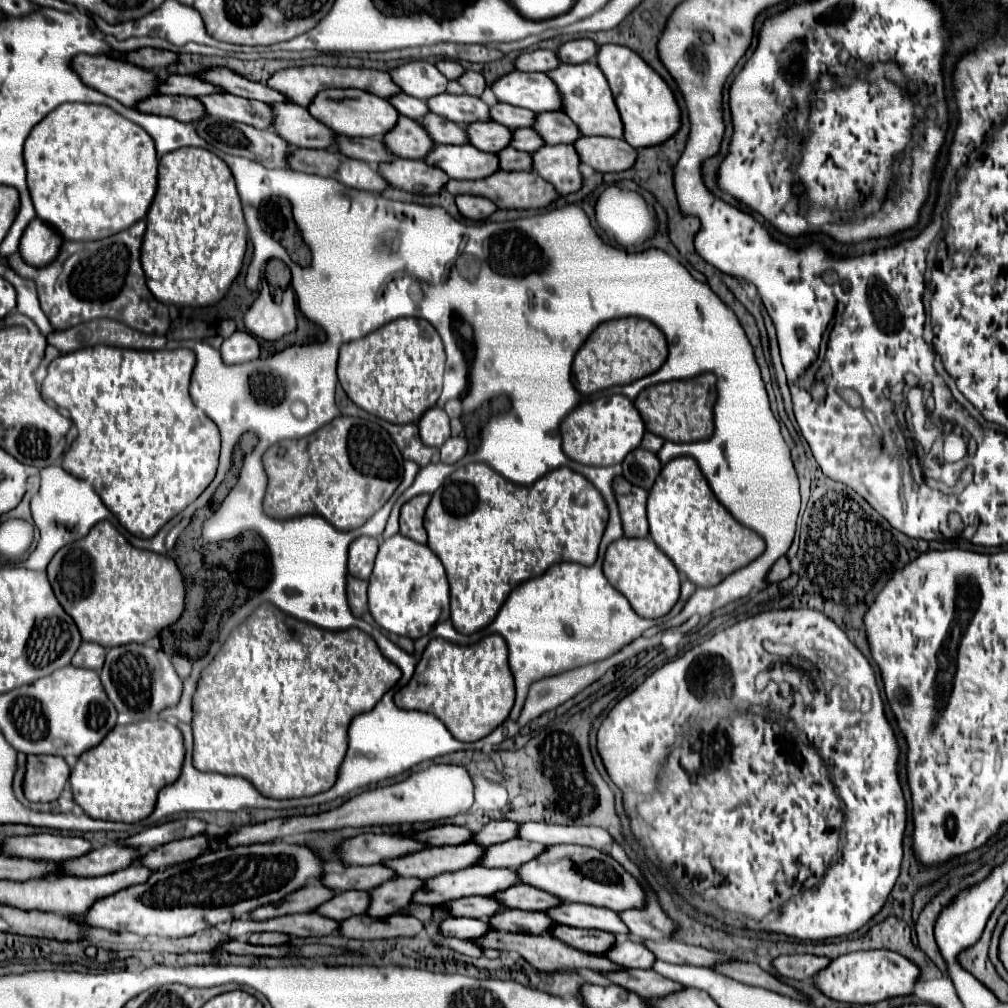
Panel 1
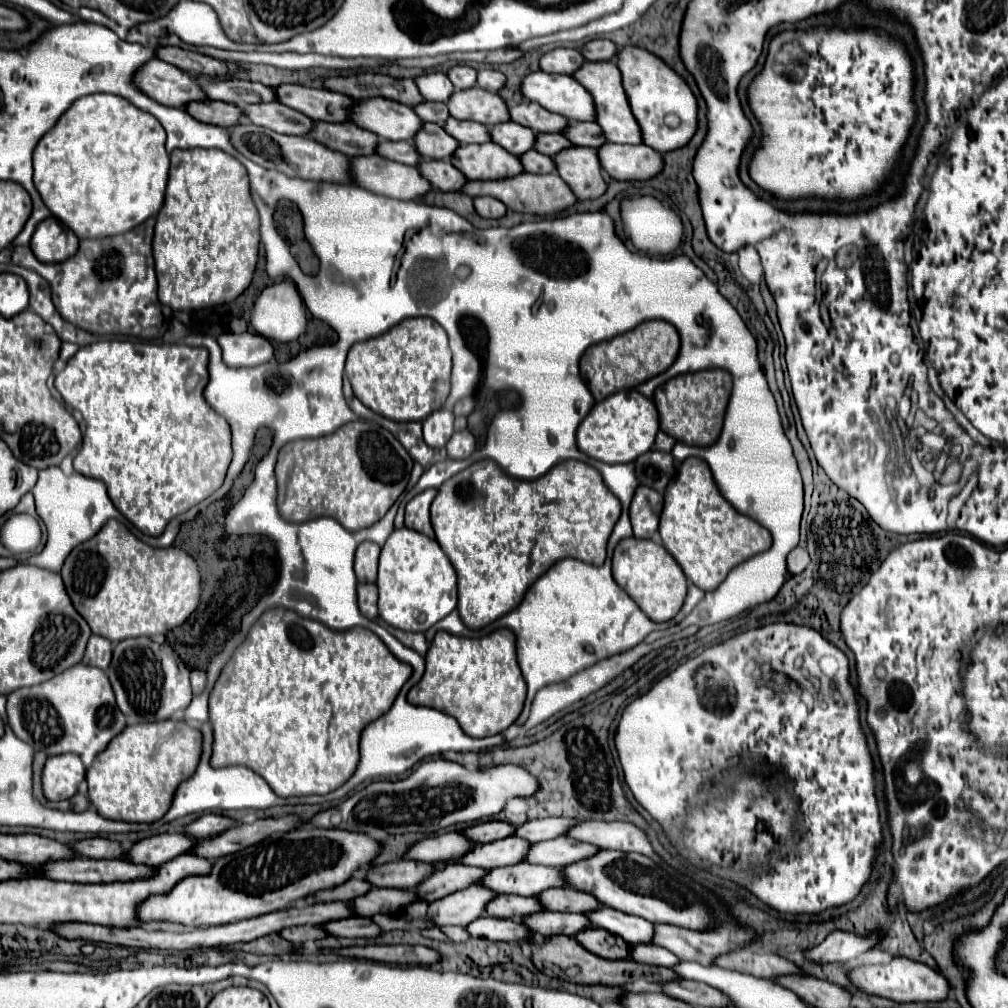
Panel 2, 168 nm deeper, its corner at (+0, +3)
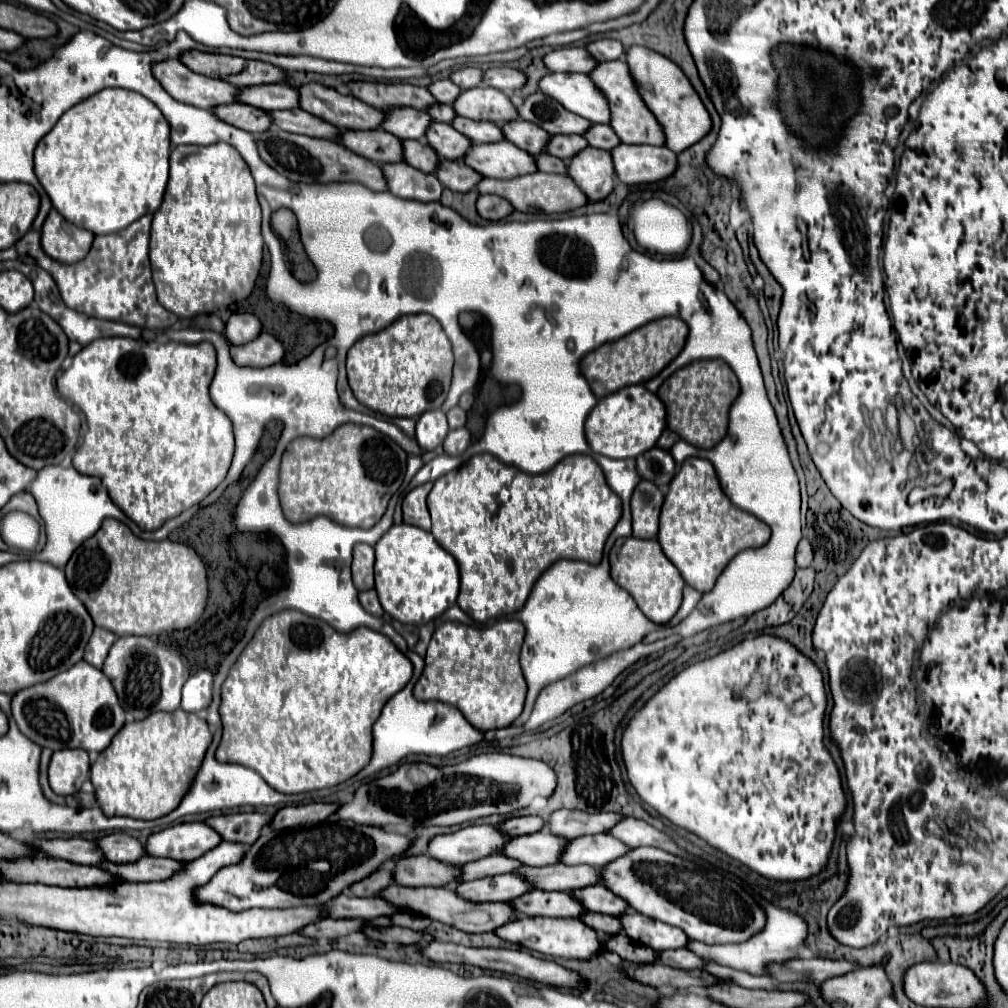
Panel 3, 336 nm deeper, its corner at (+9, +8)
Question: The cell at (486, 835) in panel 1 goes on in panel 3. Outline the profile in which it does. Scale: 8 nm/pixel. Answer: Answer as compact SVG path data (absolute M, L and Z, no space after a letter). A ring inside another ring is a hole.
M559 809L551 813L545 819L545 831L559 837L581 837L581 835L595 835L605 833L609 827L613 827L621 815L617 813L581 813L581 811L569 811Z

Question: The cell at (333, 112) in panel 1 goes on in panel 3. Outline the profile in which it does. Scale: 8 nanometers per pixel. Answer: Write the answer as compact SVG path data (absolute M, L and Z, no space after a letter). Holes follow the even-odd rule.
M395 107L385 111L381 129L397 135L399 139L423 139L429 123L431 117L425 111L413 107Z

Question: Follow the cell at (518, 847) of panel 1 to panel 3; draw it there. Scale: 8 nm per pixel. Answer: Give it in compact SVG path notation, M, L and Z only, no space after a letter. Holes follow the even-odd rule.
M607 833L599 835L581 835L575 839L569 839L565 843L565 849L561 851L561 863L565 865L607 865L613 861L613 857L619 857L621 853L627 853L629 847L625 847L615 837L609 837Z

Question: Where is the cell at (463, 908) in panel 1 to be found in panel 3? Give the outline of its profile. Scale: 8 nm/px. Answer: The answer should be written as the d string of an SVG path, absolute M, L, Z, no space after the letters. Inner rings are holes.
M531 891L509 901L519 915L527 917L579 917L585 913L569 893Z

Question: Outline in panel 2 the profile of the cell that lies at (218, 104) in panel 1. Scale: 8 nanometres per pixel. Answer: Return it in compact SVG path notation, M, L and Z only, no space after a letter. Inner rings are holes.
M280 102L274 104L252 104L244 108L246 118L252 124L264 126L268 130L274 130L278 134L296 134L296 136L308 136L310 128L314 128L314 120L304 116L302 112L288 108Z

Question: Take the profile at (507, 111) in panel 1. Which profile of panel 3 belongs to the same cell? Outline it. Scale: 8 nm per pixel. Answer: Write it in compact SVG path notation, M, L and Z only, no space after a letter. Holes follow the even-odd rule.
M539 91L529 95L523 101L523 105L517 109L517 113L521 119L531 121L539 125L541 129L545 129L549 135L553 133L579 133L581 135L591 125L583 117L569 113L557 101L553 101L551 97L545 97Z

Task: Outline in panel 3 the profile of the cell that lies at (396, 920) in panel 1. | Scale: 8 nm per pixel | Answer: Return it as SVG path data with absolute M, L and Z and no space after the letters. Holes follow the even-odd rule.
M497 875L497 877L483 877L475 881L465 881L457 885L457 895L471 903L481 901L511 901L531 887L519 875Z

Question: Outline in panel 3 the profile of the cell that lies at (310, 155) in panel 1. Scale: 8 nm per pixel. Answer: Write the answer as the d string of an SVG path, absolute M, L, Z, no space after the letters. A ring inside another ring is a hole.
M405 161L383 163L383 177L387 181L387 191L401 199L417 199L417 201L439 201L443 185L433 173L423 173L413 169Z

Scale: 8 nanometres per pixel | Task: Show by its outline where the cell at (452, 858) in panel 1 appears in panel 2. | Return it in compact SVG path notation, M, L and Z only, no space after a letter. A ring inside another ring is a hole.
M512 836L506 840L474 846L474 850L470 850L462 858L462 864L480 866L486 870L500 868L500 866L514 866L526 858L528 850L530 850L530 842L526 842L518 836Z

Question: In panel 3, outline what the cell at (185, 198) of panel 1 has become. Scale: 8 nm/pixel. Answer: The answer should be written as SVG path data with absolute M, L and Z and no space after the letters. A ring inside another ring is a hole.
M227 143L205 147L173 147L169 155L169 183L163 203L153 215L149 247L153 283L159 303L179 319L191 319L199 313L211 313L217 307L243 301L253 291L261 269L261 257L261 207L257 203L251 171L237 149Z

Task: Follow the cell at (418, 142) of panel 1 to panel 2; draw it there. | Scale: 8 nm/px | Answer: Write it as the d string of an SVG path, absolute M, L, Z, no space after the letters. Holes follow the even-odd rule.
M426 122L422 126L418 136L414 138L414 144L424 158L432 158L432 160L450 158L454 154L454 150L460 146L456 142L456 138L446 134L446 130L442 126L430 124L430 122Z

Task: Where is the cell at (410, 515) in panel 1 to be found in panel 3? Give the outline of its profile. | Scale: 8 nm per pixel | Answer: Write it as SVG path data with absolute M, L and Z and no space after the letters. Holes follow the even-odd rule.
M425 483L425 485L419 485L415 487L411 493L407 493L407 497L403 499L403 521L405 523L411 523L415 527L421 527L425 531L431 529L431 519L429 519L429 511L427 511L427 505L425 505L425 499L431 491L431 483Z

